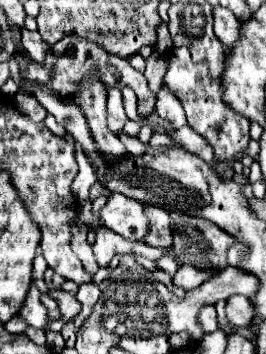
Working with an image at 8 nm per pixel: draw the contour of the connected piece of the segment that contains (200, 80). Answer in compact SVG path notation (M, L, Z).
M180 46L168 56L168 72L164 76L164 88L168 88L184 106L188 126L198 132L206 142L214 148L214 164L228 162L234 154L240 154L250 142L250 120L232 112L232 108L224 100L224 86L220 78L212 78L208 70L208 62L192 62L188 48Z

